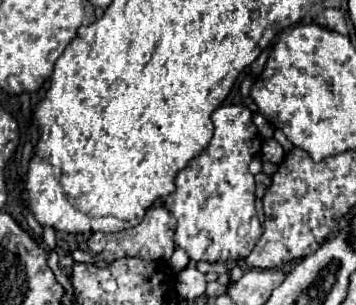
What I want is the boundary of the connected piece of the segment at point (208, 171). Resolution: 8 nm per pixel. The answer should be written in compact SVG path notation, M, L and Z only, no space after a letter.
M221 105L211 115L215 133L205 149L195 161L189 163L181 173L177 173L175 185L177 189L163 197L161 201L167 205L171 215L177 219L175 243L181 247L193 261L209 261L209 263L237 263L245 259L253 247L257 245L259 237L263 235L263 227L255 213L255 179L249 173L249 163L261 151L261 137L253 123L253 113L249 107L243 105Z

